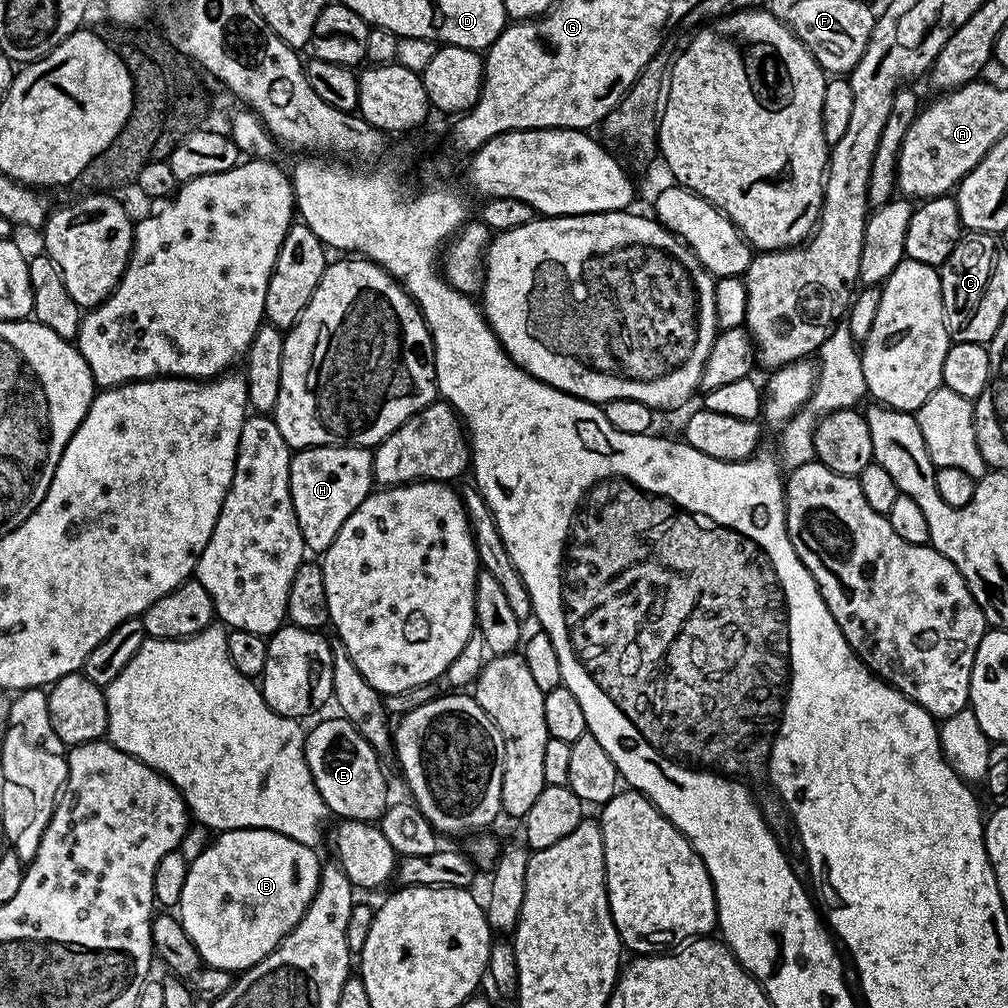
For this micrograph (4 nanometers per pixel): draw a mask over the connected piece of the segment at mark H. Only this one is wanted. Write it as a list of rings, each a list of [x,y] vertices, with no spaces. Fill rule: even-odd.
[[[329,446],[293,451],[290,494],[305,549],[309,553],[324,553],[334,542],[338,530],[342,530],[342,522],[354,514],[356,507],[368,497],[373,488],[372,452],[367,448]]]

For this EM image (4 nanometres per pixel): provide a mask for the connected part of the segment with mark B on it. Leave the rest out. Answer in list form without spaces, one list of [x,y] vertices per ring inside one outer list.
[[[230,828],[217,836],[220,837],[216,841],[212,840],[191,857],[178,905],[178,919],[207,967],[239,974],[275,952],[294,926],[298,926],[318,891],[322,860],[316,857],[317,849],[313,845],[294,842],[294,838],[286,838],[286,834],[274,830]]]

